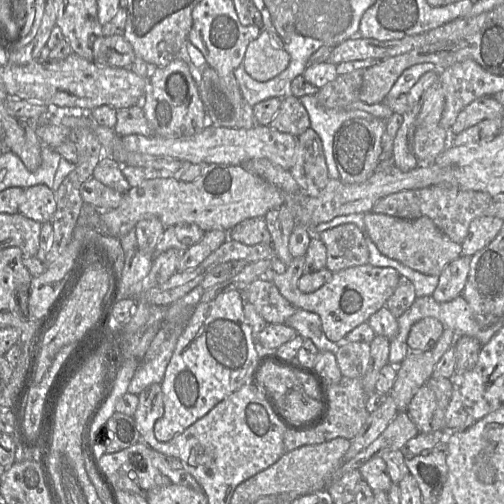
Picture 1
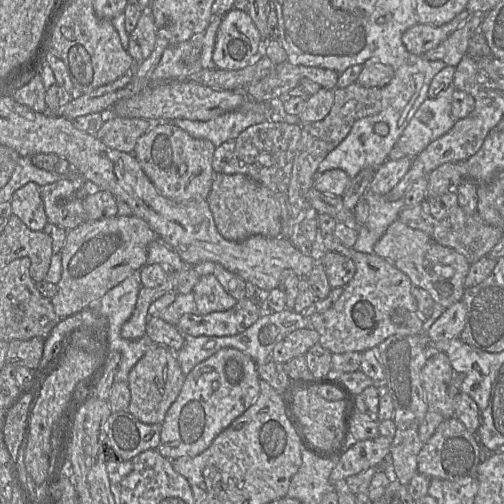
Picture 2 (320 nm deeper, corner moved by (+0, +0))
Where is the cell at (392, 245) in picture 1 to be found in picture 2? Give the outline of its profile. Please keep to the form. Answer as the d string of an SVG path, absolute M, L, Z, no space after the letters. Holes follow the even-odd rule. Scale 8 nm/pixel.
M396 220L377 241L374 253L389 260L410 278L414 286L425 289L434 302L445 309L463 299L469 262L464 255L453 248L437 243L425 232Z

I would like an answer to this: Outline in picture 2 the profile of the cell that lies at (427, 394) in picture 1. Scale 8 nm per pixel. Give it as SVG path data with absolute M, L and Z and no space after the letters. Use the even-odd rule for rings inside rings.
M456 417L444 419L418 455L418 472L430 479L438 478L466 484L476 477L480 464L480 442Z

